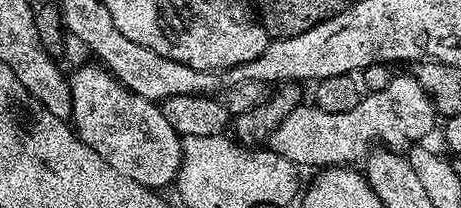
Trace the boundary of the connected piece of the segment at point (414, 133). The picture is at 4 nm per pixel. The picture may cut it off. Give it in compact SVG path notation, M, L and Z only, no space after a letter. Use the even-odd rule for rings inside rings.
M396 74L386 90L361 95L358 106L342 114L330 114L330 110L322 110L312 102L301 103L299 108L282 118L280 125L269 134L266 144L271 151L282 154L282 158L290 158L290 162L301 169L352 166L363 161L377 146L403 153L419 145L436 120L438 113L432 97L416 81L415 75Z

